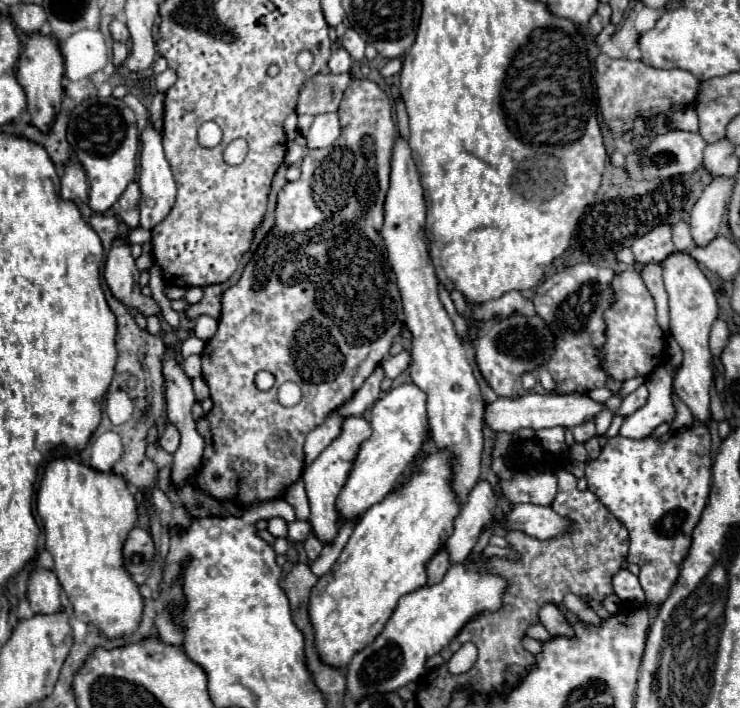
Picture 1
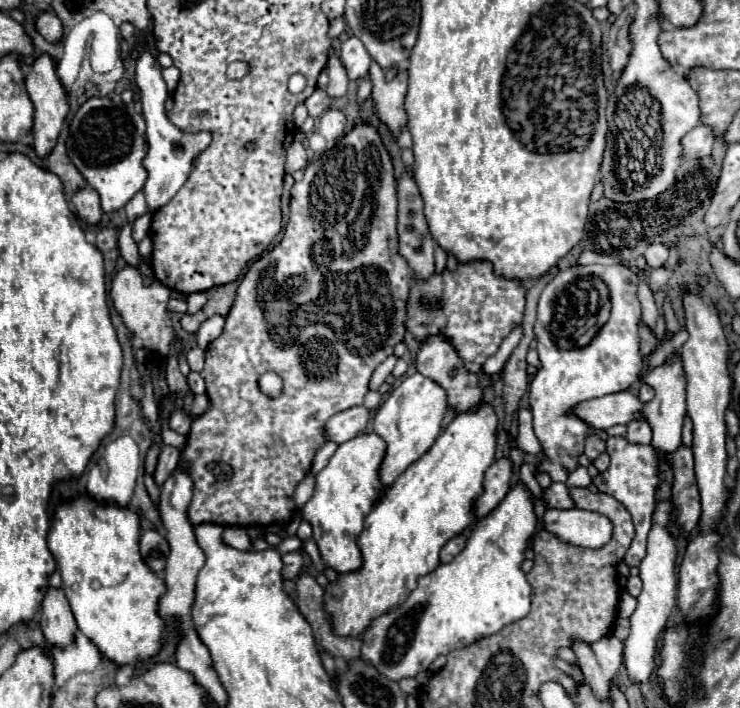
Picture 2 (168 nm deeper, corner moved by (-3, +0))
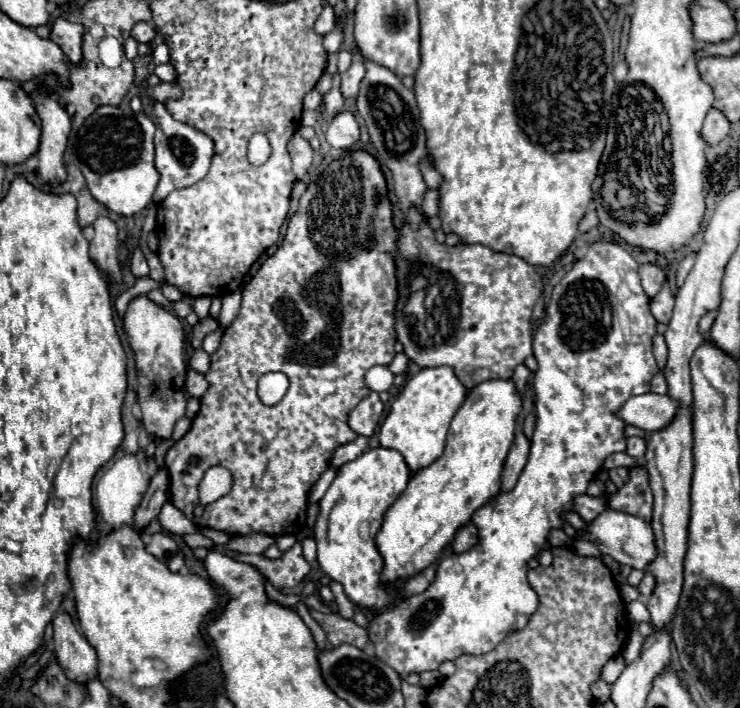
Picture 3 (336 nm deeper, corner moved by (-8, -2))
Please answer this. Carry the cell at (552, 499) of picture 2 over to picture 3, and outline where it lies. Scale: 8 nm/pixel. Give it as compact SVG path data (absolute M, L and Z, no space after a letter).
M578 495L574 499L574 511L586 521L590 523L596 515L600 515L604 511L604 503L598 497L590 497L590 495Z

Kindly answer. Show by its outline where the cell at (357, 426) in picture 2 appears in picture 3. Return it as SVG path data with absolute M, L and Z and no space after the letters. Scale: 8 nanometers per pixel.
M372 391L366 399L362 399L354 407L354 411L348 417L348 425L352 427L354 433L364 435L364 437L372 437L378 421L382 419L382 413L384 413L384 405L380 401L380 395Z

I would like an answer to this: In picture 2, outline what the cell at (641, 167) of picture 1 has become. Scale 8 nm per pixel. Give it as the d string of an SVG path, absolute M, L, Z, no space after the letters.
M699 123L693 131L683 137L685 157L707 157L715 143L715 133L709 125Z

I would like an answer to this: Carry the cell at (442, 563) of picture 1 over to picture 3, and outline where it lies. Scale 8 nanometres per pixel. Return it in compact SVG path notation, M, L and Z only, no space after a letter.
M468 523L468 525L464 525L464 527L456 533L456 537L454 537L454 541L452 541L452 551L454 551L454 553L464 553L464 551L468 551L470 547L474 547L476 541L478 541L478 529L476 529L472 523Z

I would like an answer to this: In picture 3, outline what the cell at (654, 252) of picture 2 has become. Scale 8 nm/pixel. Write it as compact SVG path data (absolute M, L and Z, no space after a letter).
M644 263L644 265L640 265L640 279L642 279L642 287L644 287L646 295L652 299L660 291L666 275L656 263Z

